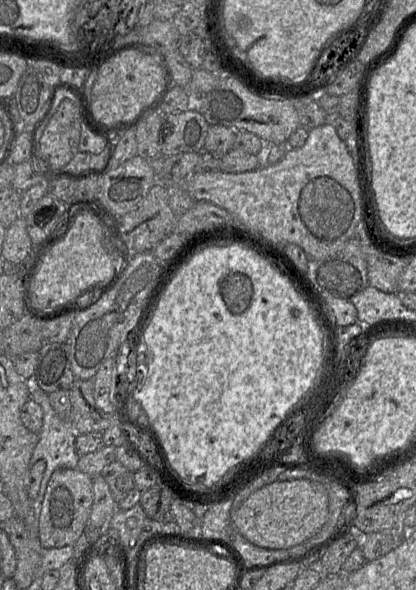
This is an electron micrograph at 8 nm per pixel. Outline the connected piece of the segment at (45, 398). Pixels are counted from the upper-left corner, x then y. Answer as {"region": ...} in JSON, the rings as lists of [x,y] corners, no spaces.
{"region":[[[32,386],[31,398],[43,409],[43,426],[31,457],[31,466],[39,460],[46,462],[40,490],[35,499],[39,518],[39,510],[51,475],[57,468],[77,468],[80,456],[76,451],[78,434],[70,420],[62,420],[56,413],[49,401],[49,394]]]}

